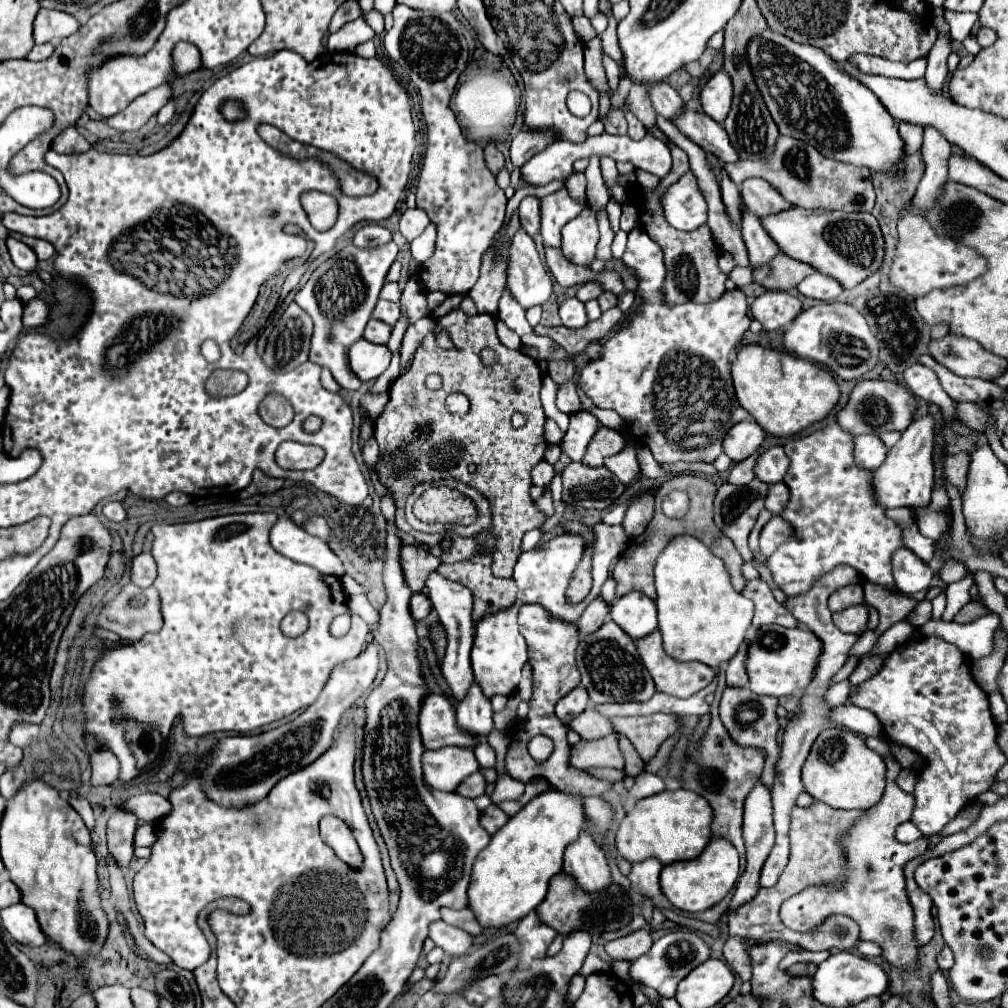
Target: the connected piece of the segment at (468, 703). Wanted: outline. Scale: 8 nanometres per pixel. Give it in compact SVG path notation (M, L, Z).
M471 684L467 696L457 704L457 724L473 736L487 736L493 730L493 708L479 684Z

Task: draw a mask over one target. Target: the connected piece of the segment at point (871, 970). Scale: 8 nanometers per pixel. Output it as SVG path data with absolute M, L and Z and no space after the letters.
M837 952L823 960L813 976L813 996L815 1000L829 1006L851 1006L869 996L881 996L889 988L889 976L873 960L855 952Z

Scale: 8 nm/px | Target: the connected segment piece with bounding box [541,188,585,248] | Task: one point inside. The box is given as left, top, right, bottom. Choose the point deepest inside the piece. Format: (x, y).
(557, 209)

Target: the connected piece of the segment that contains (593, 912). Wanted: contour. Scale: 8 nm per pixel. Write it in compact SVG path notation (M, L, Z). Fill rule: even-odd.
M559 872L559 876L555 876L555 880L551 880L551 888L547 890L547 900L543 900L543 904L539 904L535 914L547 926L555 928L559 934L569 934L571 930L587 930L587 932L595 934L595 932L617 930L617 928L629 924L631 914L627 910L631 904L633 904L633 896L629 896L617 884L611 884L603 892L587 894L575 884L575 880L571 876Z

